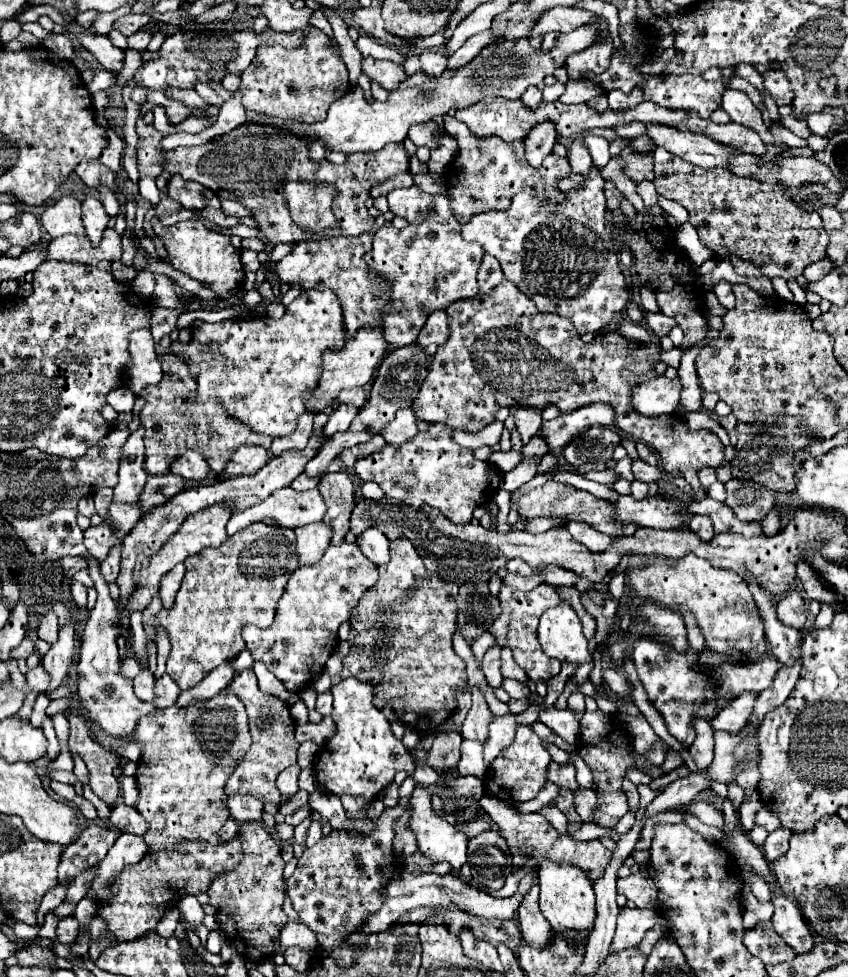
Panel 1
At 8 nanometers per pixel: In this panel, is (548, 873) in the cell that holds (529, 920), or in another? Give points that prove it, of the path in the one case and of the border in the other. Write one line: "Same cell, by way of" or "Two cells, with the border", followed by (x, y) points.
Two cells, with the border (536, 870), (539, 883), (539, 907), (546, 920), (552, 925), (553, 930)

